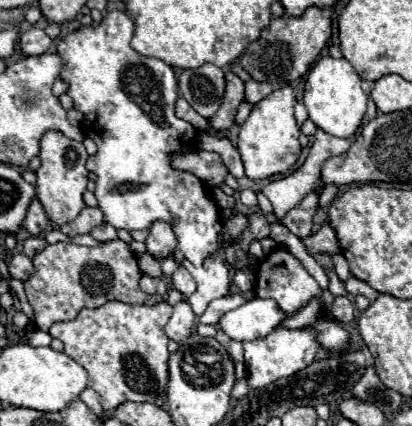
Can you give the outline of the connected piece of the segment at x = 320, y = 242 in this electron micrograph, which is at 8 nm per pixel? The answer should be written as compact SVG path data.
M324 223L320 227L318 233L310 235L308 239L304 239L306 247L310 253L314 251L326 251L326 253L336 253L340 247L338 247L338 239L336 239L336 233L332 231L332 227L328 223Z

